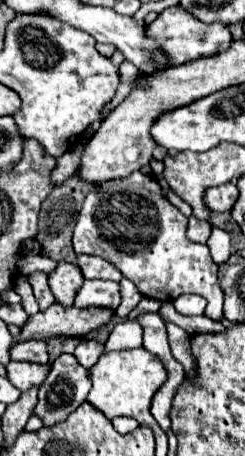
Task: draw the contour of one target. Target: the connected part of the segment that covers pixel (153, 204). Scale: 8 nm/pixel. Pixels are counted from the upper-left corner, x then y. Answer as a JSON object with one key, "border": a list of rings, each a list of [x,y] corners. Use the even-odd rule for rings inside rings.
{"border":[[[136,170],[122,180],[108,180],[100,184],[94,192],[90,192],[84,198],[84,204],[78,212],[78,220],[76,220],[74,234],[72,234],[72,248],[76,254],[94,254],[114,264],[122,272],[122,276],[132,280],[134,286],[146,298],[170,302],[188,292],[200,294],[208,300],[206,316],[210,316],[212,320],[220,320],[224,294],[216,276],[218,266],[212,262],[206,244],[196,244],[186,238],[186,228],[188,228],[186,216],[176,206],[172,206],[166,198],[162,198],[160,184],[156,182],[156,178]]]}

